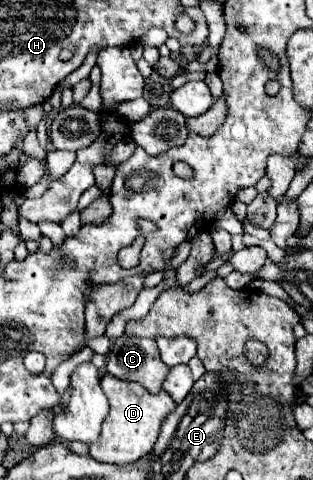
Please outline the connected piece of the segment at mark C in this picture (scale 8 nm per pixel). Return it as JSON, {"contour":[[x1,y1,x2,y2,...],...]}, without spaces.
{"contour":[[121,336,111,342,107,356,107,372,125,382,137,382,157,394,169,368,161,362,153,338]]}

